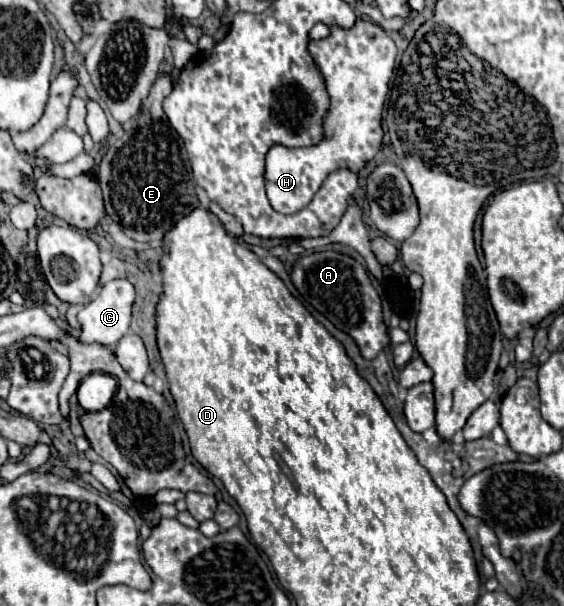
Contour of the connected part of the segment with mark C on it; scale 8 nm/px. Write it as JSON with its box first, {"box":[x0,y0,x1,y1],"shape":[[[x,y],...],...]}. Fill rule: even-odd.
{"box":[78,279,136,347],"shape":[[[114,279],[104,283],[96,297],[78,313],[78,321],[82,325],[82,343],[102,343],[106,347],[114,347],[122,335],[128,333],[130,329],[130,319],[132,319],[132,303],[134,303],[136,291],[134,285],[128,279]]]}

